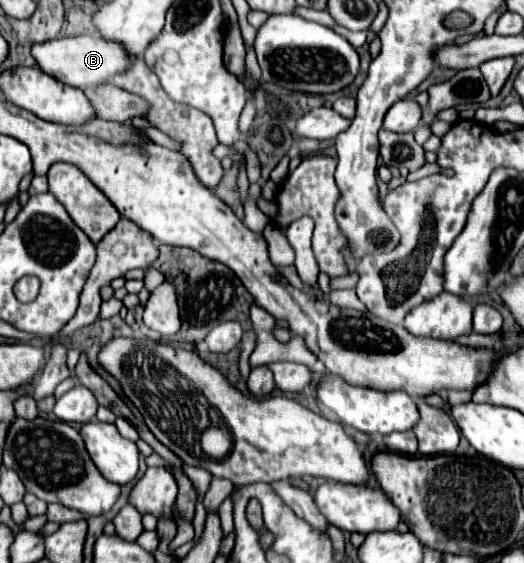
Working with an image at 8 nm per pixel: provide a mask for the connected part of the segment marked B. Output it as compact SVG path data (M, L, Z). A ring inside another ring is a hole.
M88 34L88 36L76 36L76 38L58 38L58 40L48 40L42 44L32 46L34 60L42 72L48 76L76 88L86 88L86 86L98 86L102 82L108 82L114 74L124 72L132 58L124 52L124 48L116 42L106 42L98 34Z

